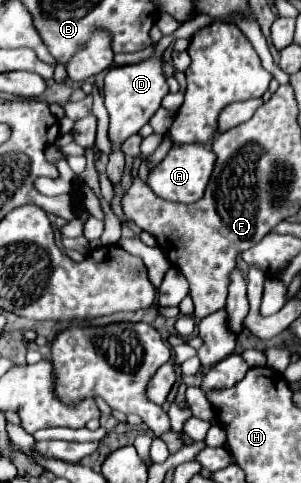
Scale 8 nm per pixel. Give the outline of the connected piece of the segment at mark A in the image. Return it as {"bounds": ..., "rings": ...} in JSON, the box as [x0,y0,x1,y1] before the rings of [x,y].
{"bounds":[148,142,216,204],"rings":[[[196,142],[196,144],[186,144],[186,146],[174,146],[166,154],[166,158],[150,172],[148,186],[164,200],[184,202],[184,204],[196,202],[204,196],[206,184],[208,184],[212,170],[214,170],[214,162],[216,162],[216,154],[206,144]]]}

